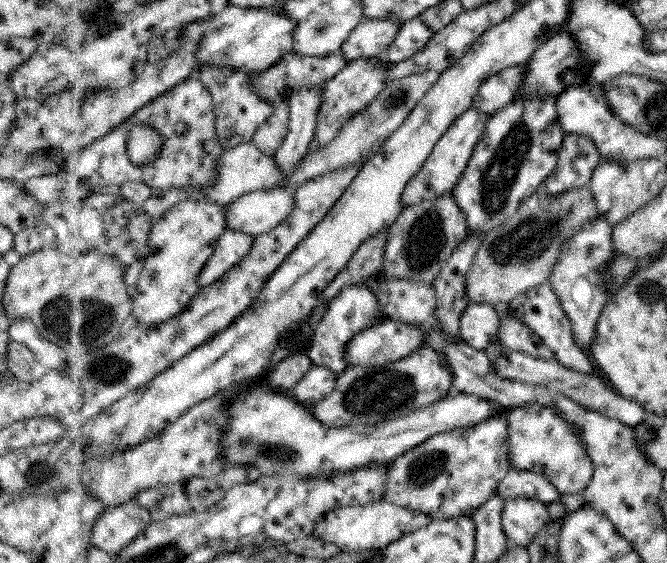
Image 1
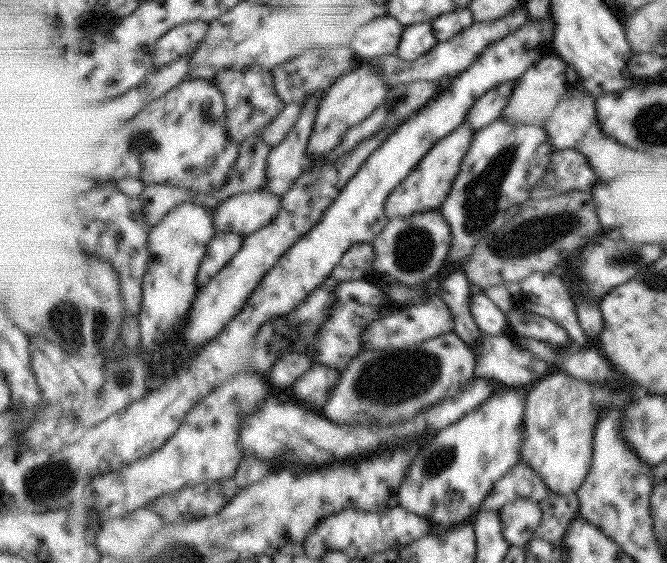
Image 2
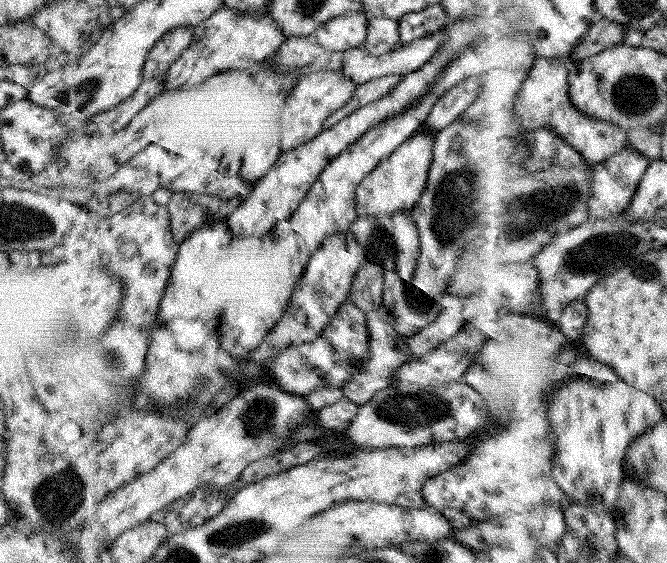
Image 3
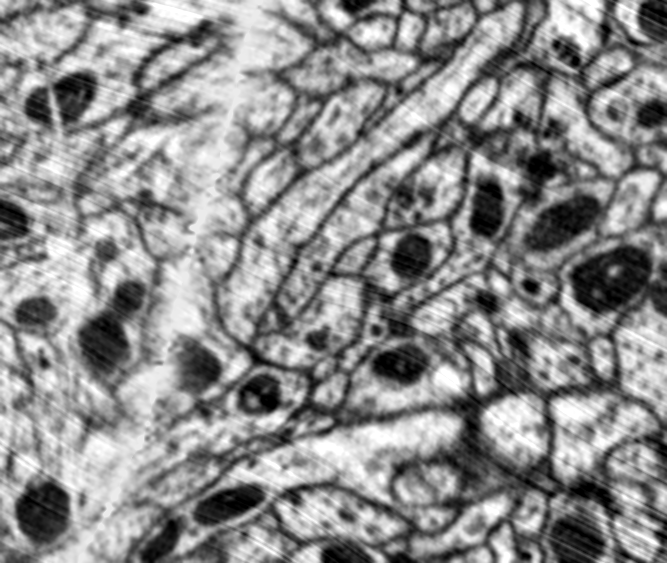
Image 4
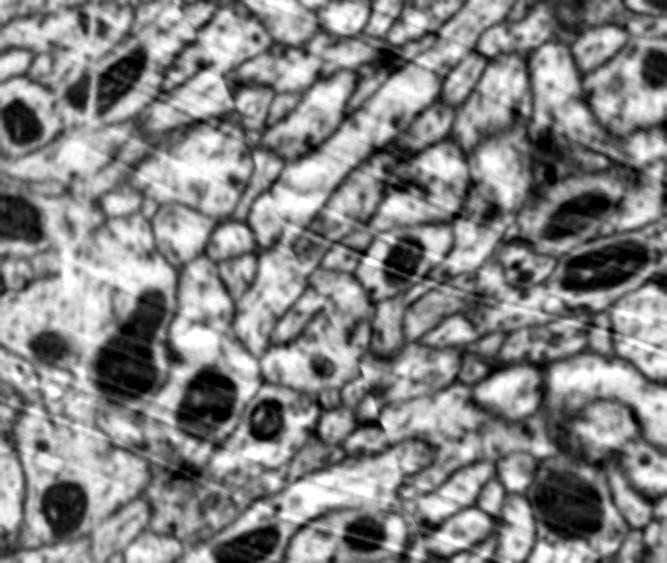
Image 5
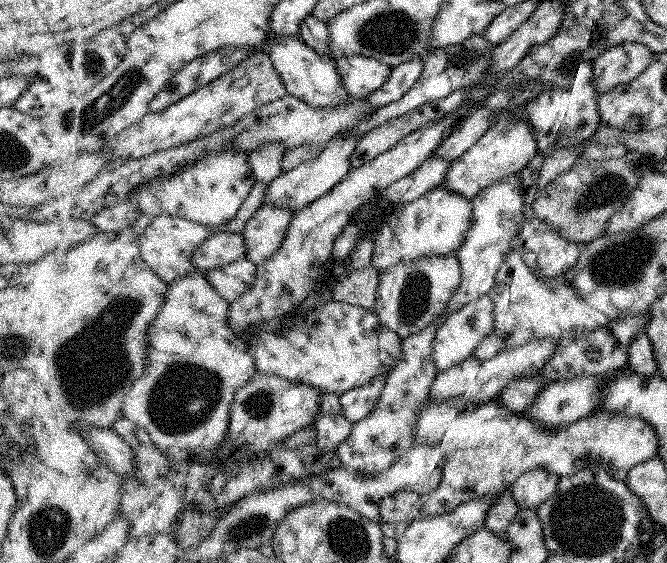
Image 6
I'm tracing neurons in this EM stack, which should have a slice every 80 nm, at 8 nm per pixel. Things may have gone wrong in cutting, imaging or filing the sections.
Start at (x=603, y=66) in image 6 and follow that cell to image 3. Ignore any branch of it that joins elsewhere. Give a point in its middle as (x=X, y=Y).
(x=604, y=35)

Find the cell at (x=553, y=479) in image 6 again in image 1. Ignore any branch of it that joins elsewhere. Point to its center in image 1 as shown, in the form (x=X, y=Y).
(x=525, y=519)

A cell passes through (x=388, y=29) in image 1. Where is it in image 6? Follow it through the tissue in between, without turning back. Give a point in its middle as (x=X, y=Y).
(x=363, y=77)

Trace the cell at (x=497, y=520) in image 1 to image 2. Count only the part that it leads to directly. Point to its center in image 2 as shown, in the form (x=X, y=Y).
(x=492, y=548)

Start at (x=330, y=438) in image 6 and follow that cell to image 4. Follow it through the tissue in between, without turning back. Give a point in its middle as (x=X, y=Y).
(x=330, y=395)

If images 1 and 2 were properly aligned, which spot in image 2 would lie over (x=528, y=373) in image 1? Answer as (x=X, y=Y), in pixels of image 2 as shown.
(x=535, y=350)

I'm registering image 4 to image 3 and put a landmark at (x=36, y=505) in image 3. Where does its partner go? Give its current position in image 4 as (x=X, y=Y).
(x=19, y=513)

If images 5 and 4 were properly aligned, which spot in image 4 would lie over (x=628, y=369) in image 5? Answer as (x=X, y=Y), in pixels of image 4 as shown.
(x=645, y=412)

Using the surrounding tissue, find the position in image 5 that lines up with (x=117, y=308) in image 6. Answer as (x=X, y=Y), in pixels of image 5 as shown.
(x=146, y=310)

